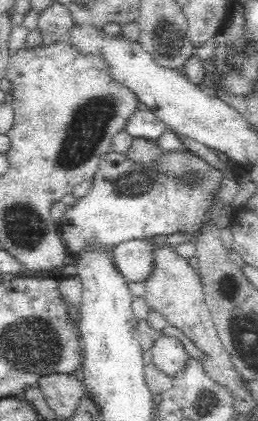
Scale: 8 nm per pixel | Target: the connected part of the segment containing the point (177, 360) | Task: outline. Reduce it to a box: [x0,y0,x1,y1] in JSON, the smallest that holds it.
[150,335,189,376]

